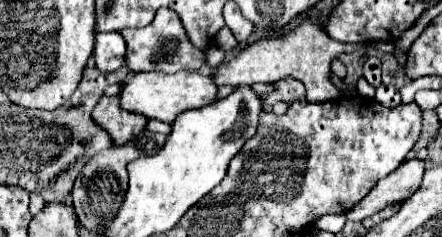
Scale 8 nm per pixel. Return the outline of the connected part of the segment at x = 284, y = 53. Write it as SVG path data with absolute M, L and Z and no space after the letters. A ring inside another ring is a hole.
M307 17L301 21L301 25L287 35L281 35L277 39L267 37L249 43L239 51L237 57L223 61L215 67L213 83L215 85L253 85L253 83L275 83L281 79L299 79L307 87L307 99L311 103L323 103L339 97L339 89L329 79L329 63L339 57L341 53L365 53L367 44L343 44L333 41L323 29L319 17Z

